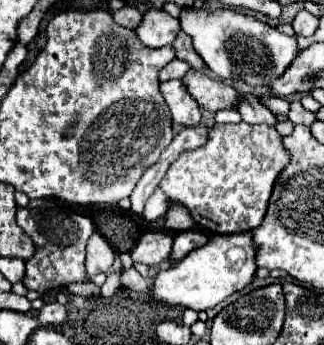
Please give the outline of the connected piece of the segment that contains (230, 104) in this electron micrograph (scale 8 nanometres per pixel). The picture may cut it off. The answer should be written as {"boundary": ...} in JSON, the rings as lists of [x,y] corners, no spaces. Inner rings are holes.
{"boundary":[[[189,71],[183,77],[183,83],[187,91],[193,95],[193,99],[199,103],[199,107],[209,109],[213,113],[225,111],[225,109],[237,109],[239,105],[241,97],[231,85],[209,79],[199,71]]]}

